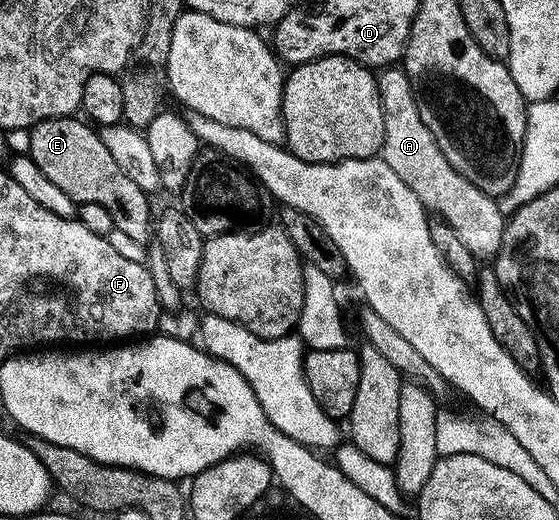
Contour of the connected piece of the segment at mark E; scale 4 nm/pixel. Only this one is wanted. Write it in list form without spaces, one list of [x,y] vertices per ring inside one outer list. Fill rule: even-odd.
[[[81,118],[63,120],[45,120],[36,124],[30,131],[31,150],[35,166],[67,194],[79,206],[94,204],[103,206],[107,214],[111,214],[111,222],[116,231],[128,234],[134,242],[148,245],[155,236],[155,212],[149,205],[150,197],[127,174],[123,174],[119,162],[111,158],[111,150],[107,150],[101,141],[100,131],[90,126]],[[89,127],[89,128],[88,128]],[[150,239],[150,241],[149,241]]]

